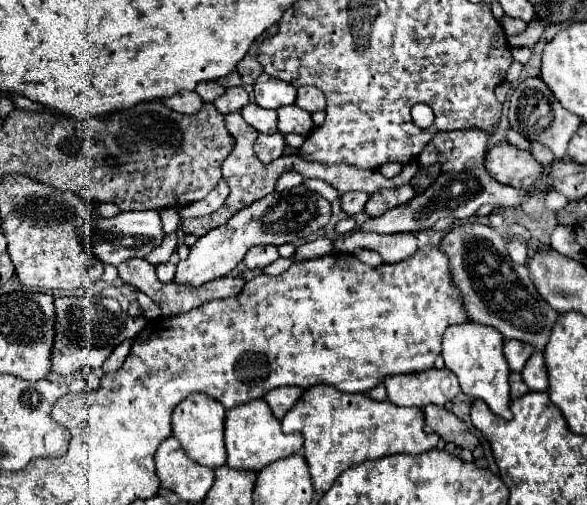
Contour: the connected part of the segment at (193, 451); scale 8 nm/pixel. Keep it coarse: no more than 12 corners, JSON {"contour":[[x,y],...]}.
{"contour":[[192,393],[172,413],[172,437],[204,465],[226,463],[226,409]]}

